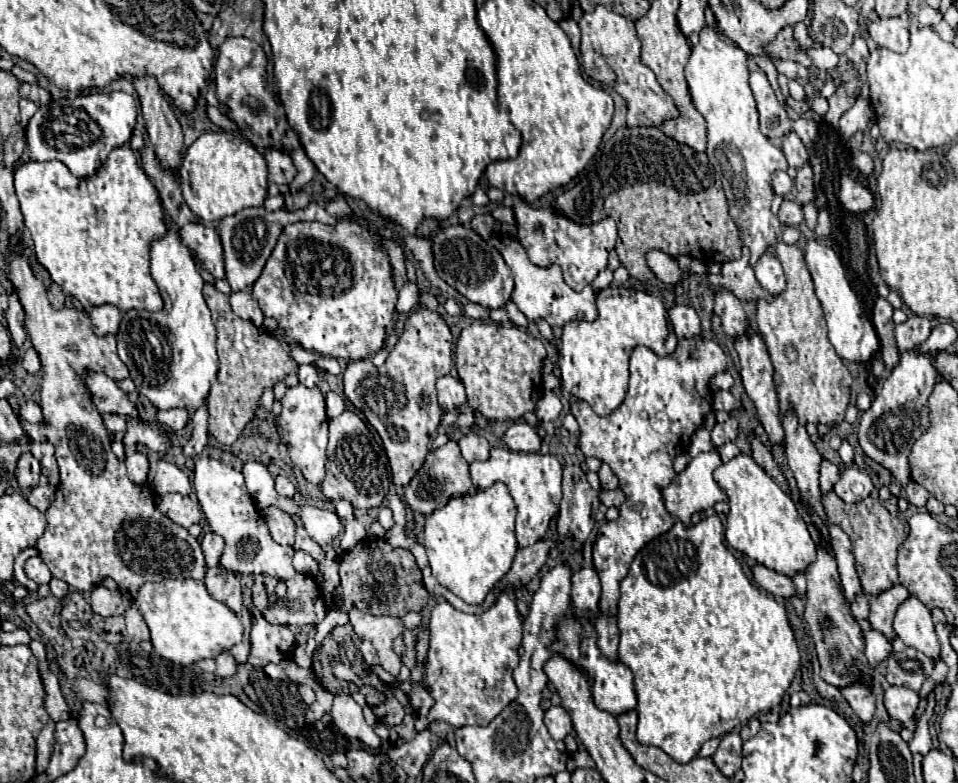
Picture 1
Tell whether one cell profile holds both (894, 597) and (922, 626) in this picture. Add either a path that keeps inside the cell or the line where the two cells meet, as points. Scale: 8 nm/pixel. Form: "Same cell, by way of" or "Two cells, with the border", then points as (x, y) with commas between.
Two cells, with the border (898, 637), (893, 628), (895, 614), (903, 605), (903, 602), (909, 599), (910, 595)

